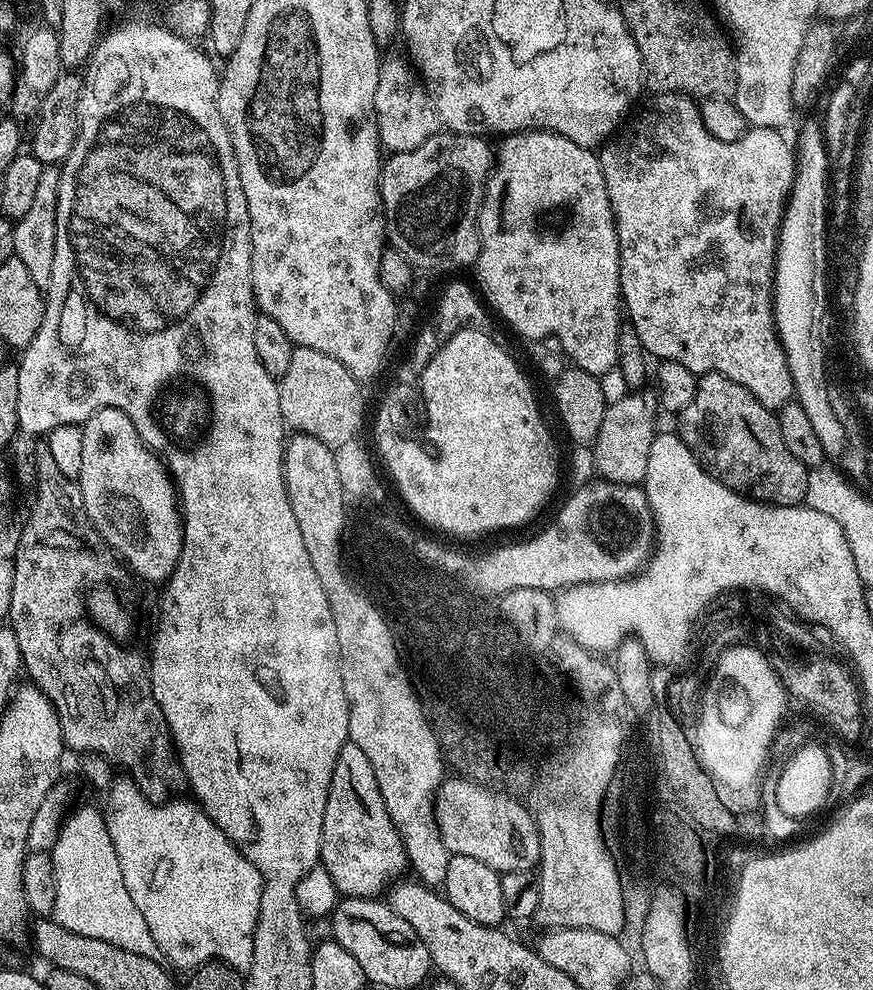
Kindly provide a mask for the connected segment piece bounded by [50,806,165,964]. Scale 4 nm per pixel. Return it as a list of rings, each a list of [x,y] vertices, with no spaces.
[[[92,806],[72,812],[63,819],[50,851],[56,894],[52,918],[72,933],[98,938],[133,954],[140,954],[142,958],[164,964],[165,958],[162,950],[158,950],[158,942],[154,942],[138,906],[134,906],[134,901],[130,899],[130,890],[126,890],[103,813]]]

